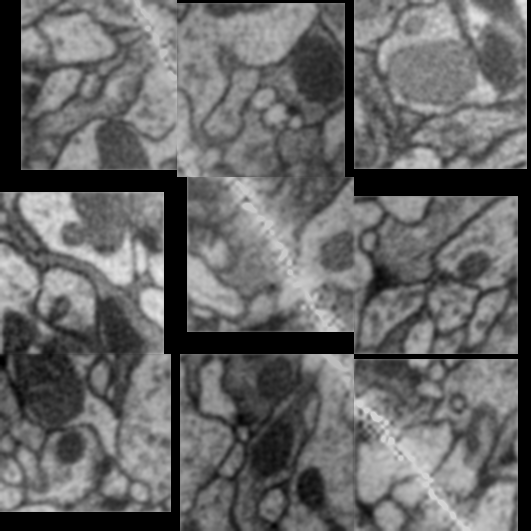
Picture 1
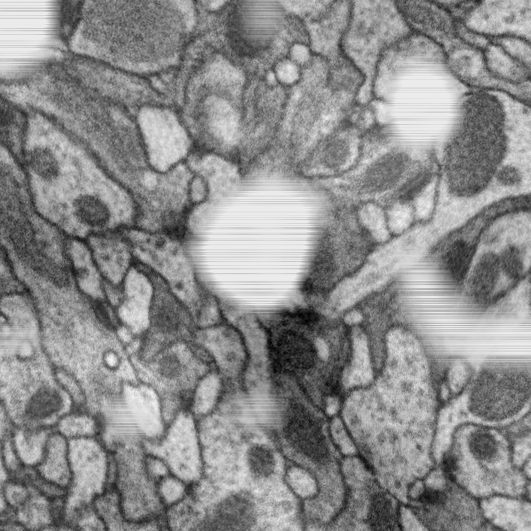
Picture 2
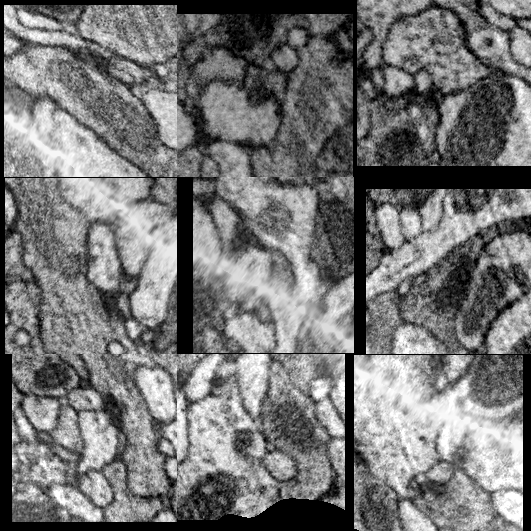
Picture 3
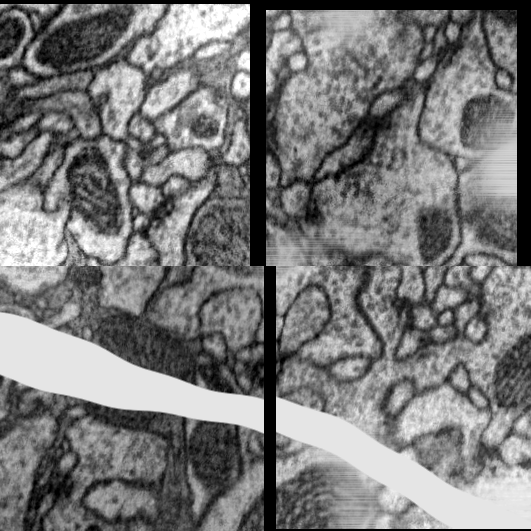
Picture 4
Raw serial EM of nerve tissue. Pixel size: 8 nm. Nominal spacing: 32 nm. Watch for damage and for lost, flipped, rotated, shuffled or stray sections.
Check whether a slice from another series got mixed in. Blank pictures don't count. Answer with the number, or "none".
4

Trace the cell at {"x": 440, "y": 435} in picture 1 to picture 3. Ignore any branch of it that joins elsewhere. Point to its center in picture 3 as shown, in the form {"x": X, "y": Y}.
{"x": 157, "y": 387}

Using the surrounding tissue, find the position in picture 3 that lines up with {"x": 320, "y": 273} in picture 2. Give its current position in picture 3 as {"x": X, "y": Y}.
{"x": 340, "y": 260}

